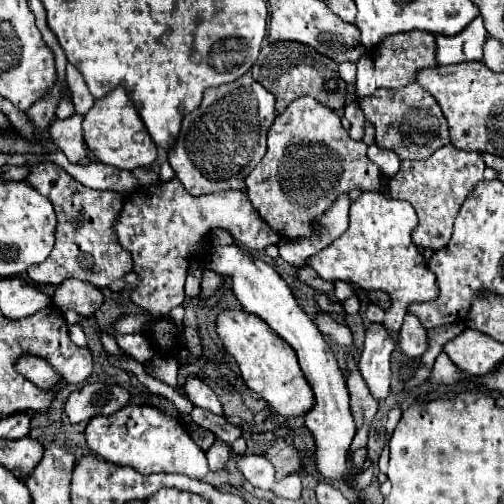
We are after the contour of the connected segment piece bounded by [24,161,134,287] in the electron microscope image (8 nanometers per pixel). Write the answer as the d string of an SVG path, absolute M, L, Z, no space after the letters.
M52 161L28 165L28 177L24 179L40 195L48 197L56 211L56 245L44 263L28 267L28 277L40 285L60 285L64 279L76 277L96 287L108 287L114 281L124 279L132 271L132 255L120 245L114 233L114 221L124 207L124 195L118 191L98 191L82 185L62 167Z

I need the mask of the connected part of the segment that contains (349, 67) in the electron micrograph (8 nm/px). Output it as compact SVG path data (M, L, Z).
M340 63L340 77L348 83L348 85L354 85L356 81L356 63Z

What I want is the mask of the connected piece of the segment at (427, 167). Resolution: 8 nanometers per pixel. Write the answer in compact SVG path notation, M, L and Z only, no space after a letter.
M452 143L434 151L424 161L402 161L400 171L390 179L388 191L392 199L408 201L418 215L418 227L414 231L414 239L418 247L442 249L448 245L452 237L454 219L466 201L466 197L474 191L480 181L484 181L484 157L480 153L470 153L456 149Z

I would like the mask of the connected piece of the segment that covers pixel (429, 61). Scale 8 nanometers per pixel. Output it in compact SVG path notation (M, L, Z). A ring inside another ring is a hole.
M408 31L408 33L392 35L384 39L384 43L380 43L372 51L372 57L376 63L376 85L384 89L402 89L404 85L414 81L414 75L418 69L434 65L434 55L436 55L434 35L426 31Z

